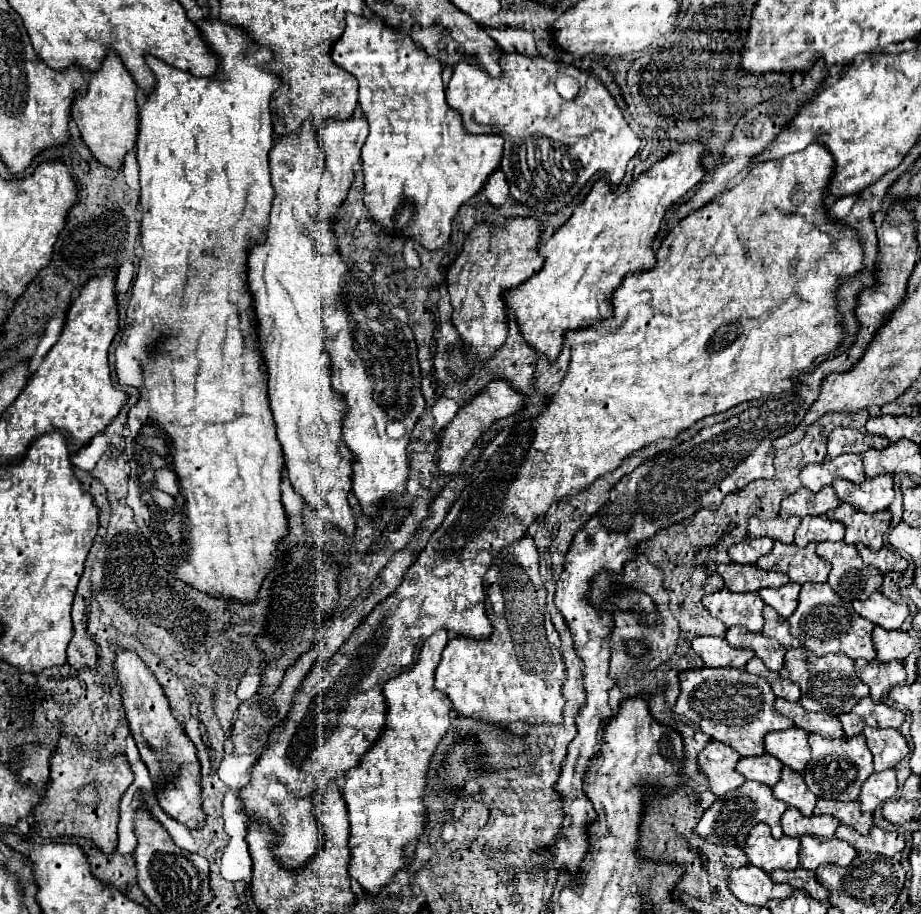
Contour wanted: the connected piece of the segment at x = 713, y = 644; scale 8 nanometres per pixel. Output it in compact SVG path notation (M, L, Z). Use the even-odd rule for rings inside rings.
M697 637L691 643L693 651L703 659L709 667L735 667L743 669L747 661L753 657L749 649L733 649L727 645L723 637Z

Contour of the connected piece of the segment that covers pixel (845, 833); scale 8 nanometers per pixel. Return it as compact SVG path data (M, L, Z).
M839 825L835 837L847 841L859 853L873 851L873 853L881 853L881 855L893 857L893 855L901 853L903 847L905 847L905 837L901 833L885 831L885 829L879 829L877 825L873 825L867 835L861 835L861 833L853 831L851 827Z

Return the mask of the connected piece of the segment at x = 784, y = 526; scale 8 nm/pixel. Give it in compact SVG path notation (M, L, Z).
M789 517L789 519L767 519L767 521L759 521L759 519L749 519L749 537L769 537L773 541L781 541L781 543L793 543L793 535L795 529L799 527L801 519L799 517Z

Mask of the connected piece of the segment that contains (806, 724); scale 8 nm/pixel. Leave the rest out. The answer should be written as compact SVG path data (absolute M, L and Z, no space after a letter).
M777 697L775 699L777 713L787 715L793 719L795 726L804 729L807 732L815 732L823 737L841 737L841 723L838 718L828 713L811 713L806 711L800 703L791 703L787 699Z

